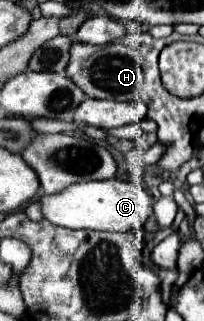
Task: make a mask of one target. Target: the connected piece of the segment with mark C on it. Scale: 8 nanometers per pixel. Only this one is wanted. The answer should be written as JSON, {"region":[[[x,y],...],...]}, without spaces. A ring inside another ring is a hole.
{"region":[[[118,178],[78,182],[64,188],[58,194],[42,196],[44,218],[52,224],[66,228],[86,228],[86,230],[108,230],[108,232],[138,232],[144,236],[144,224],[154,216],[154,198],[144,190],[144,186],[134,182],[122,182]]]}

